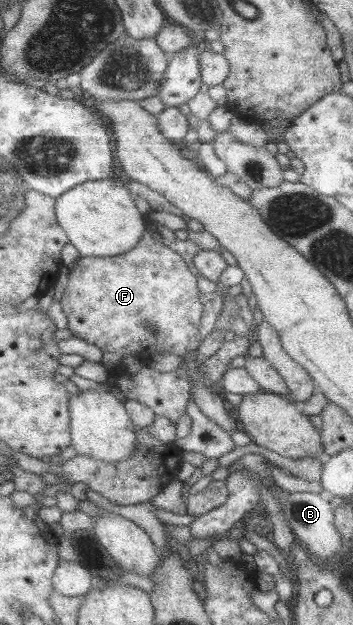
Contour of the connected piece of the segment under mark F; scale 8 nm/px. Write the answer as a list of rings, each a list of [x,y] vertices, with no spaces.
[[[149,230],[134,249],[121,257],[80,259],[70,270],[69,283],[64,290],[60,302],[68,320],[68,329],[75,339],[85,340],[102,350],[101,363],[107,370],[122,366],[122,360],[129,355],[134,360],[146,351],[150,357],[165,353],[184,356],[201,347],[199,332],[205,310],[200,300],[199,277],[191,271],[181,253],[164,245]]]

